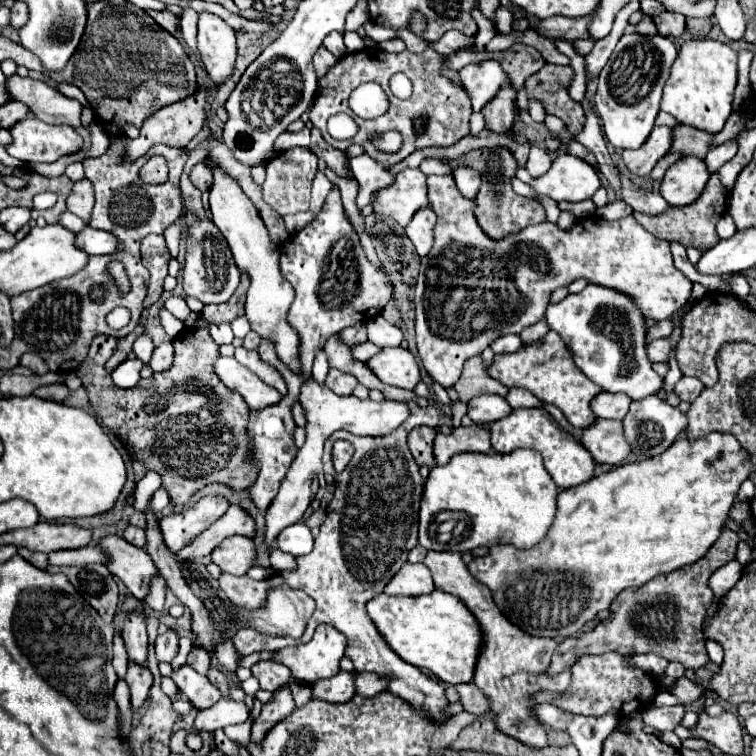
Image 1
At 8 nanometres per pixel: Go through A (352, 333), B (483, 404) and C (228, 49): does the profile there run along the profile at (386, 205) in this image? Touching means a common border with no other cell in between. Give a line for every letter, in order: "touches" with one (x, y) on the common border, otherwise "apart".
A: apart
B: apart
C: apart

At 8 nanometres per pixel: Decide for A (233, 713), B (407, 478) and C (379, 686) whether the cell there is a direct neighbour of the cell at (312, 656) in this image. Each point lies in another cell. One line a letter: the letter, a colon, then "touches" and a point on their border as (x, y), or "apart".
A: apart
B: touches (313, 635)
C: apart

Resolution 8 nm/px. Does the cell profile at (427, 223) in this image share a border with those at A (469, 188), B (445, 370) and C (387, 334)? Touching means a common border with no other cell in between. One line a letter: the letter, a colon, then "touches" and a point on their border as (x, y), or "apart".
A: apart
B: touches (433, 232)
C: apart

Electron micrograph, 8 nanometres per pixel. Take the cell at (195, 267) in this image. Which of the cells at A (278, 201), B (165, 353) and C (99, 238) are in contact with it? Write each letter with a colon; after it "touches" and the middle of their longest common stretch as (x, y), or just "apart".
A: apart
B: apart
C: apart

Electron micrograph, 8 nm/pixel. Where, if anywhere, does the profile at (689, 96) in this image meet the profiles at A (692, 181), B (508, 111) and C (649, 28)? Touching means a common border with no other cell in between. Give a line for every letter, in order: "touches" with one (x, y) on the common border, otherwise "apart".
A: apart
B: apart
C: apart

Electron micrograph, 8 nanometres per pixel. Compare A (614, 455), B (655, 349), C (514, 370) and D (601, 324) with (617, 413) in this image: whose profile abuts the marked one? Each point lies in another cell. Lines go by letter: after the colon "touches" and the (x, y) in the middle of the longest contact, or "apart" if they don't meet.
A: touches (610, 419)
B: apart
C: touches (590, 406)
D: touches (619, 392)

